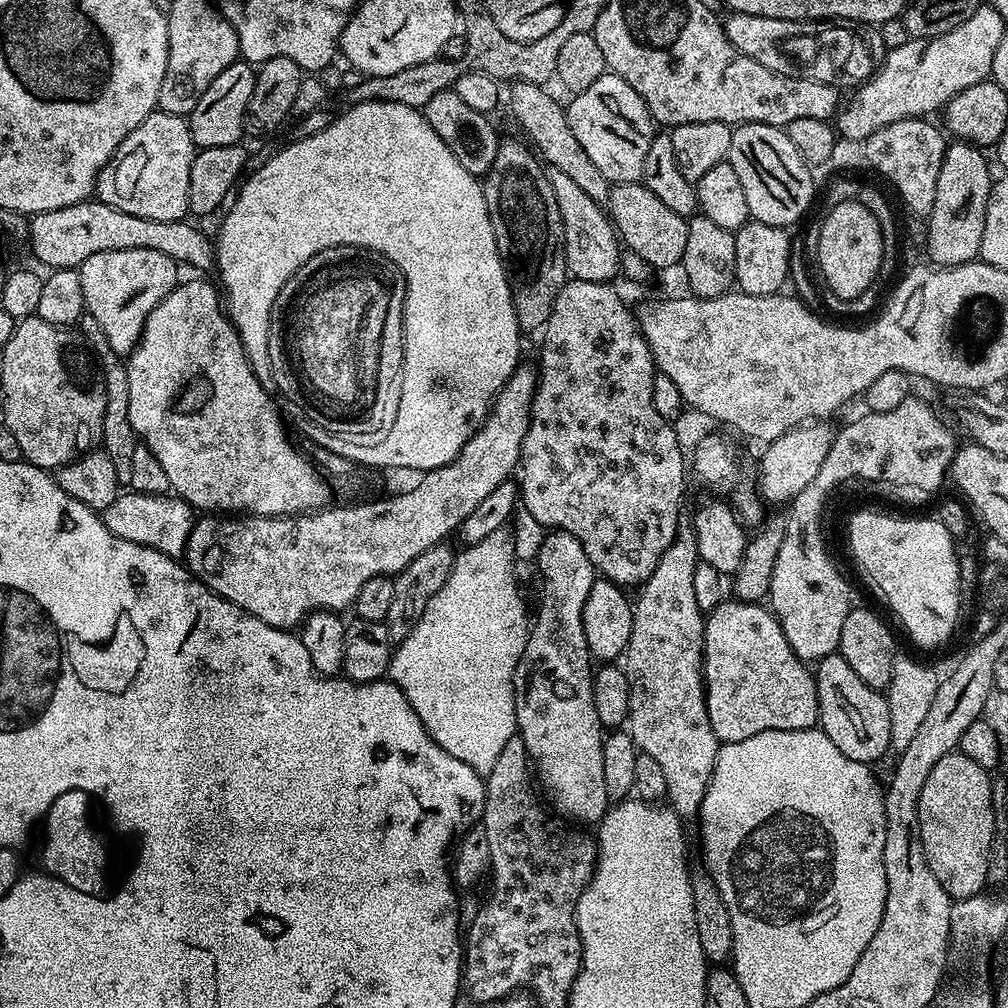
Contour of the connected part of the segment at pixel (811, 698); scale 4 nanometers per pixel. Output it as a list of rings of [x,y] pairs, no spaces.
[[[725,599],[704,621],[704,697],[710,724],[721,744],[742,742],[766,730],[806,730],[820,723],[816,678],[786,642],[779,620],[763,603]]]

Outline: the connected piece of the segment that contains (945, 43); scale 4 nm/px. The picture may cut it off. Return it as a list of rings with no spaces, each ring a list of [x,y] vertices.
[[[986,2],[981,3],[970,15],[964,19],[964,21],[958,25],[956,28],[951,28],[948,32],[944,33],[943,36],[931,37],[925,43],[923,39],[920,38],[910,38],[906,42],[906,46],[898,46],[897,48],[887,49],[886,55],[884,57],[884,63],[881,64],[880,68],[873,74],[869,80],[865,80],[863,84],[859,85],[851,93],[852,101],[845,103],[841,107],[838,115],[835,117],[834,124],[838,129],[839,135],[844,136],[848,140],[857,140],[857,142],[863,142],[867,140],[870,134],[874,134],[878,130],[882,130],[882,126],[890,126],[890,122],[898,122],[899,120],[911,120],[913,118],[928,118],[933,114],[931,112],[939,113],[943,109],[945,104],[951,102],[958,94],[962,94],[962,90],[966,90],[966,86],[974,86],[978,82],[989,79],[992,75],[992,67],[994,66],[994,54],[998,50],[998,42],[1002,42],[1002,34],[1006,31],[1006,21],[1002,18],[1002,14],[998,14],[998,10],[994,10]]]

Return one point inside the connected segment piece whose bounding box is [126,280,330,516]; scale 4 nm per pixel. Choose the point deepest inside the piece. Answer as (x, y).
(195, 402)

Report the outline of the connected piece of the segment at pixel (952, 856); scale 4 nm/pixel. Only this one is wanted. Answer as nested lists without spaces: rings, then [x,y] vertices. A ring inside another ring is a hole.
[[[957,750],[946,754],[946,758],[942,758],[942,762],[930,770],[930,778],[926,778],[926,786],[922,786],[922,794],[918,798],[918,822],[922,846],[926,850],[926,862],[930,862],[934,878],[942,882],[953,901],[979,896],[987,885],[987,858],[994,839],[995,818],[991,805],[994,780],[988,776],[991,776],[989,769],[978,766],[978,762],[970,762],[970,758]]]

